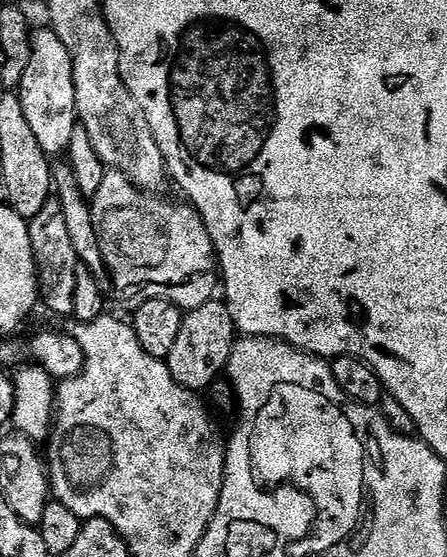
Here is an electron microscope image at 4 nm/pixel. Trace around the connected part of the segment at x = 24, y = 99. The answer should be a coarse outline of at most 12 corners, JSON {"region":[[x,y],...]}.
{"region":[[50,26],[31,33],[17,95],[43,153],[77,126],[73,62]]}

